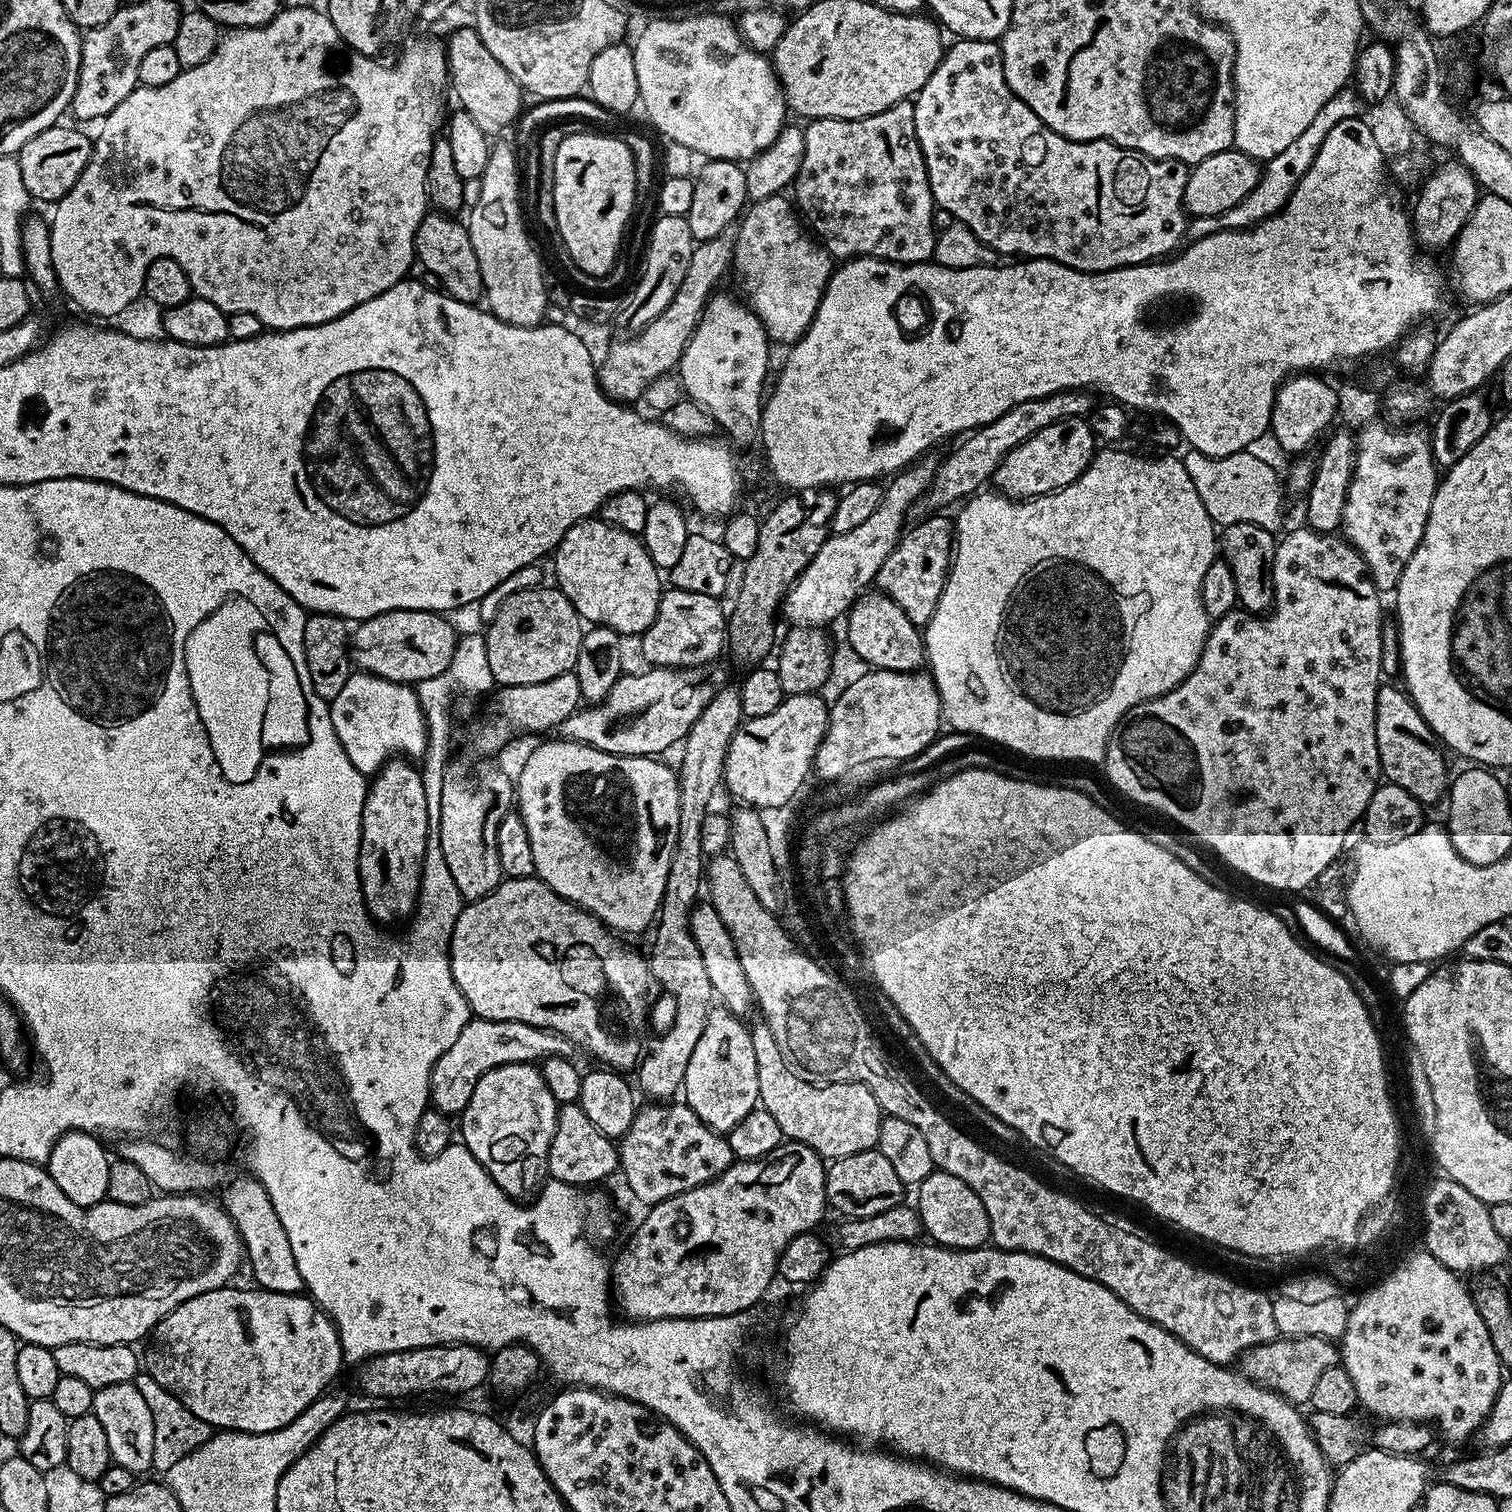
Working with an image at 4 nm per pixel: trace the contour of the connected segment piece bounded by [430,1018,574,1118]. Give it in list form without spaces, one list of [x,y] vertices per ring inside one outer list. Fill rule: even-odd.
[[[469,1019],[468,1024],[462,1026],[462,1034],[458,1034],[454,1046],[450,1046],[450,1050],[446,1050],[446,1054],[442,1054],[432,1067],[431,1107],[449,1118],[455,1117],[464,1111],[466,1102],[470,1102],[470,1094],[474,1094],[474,1086],[478,1086],[478,1078],[482,1078],[482,1074],[503,1064],[540,1062],[549,1056],[568,1058],[573,1055],[571,1052],[574,1052],[572,1043],[548,1028],[513,1020]]]

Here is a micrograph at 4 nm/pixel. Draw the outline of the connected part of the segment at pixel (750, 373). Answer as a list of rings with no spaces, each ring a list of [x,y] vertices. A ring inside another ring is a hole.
[[[723,290],[717,291],[708,297],[708,302],[700,313],[700,321],[686,342],[678,365],[680,384],[684,387],[683,395],[700,405],[713,421],[719,427],[721,424],[730,435],[759,437],[762,401],[766,396],[764,379],[768,376],[768,346],[770,347],[770,339],[767,330],[749,305],[744,302],[739,304]]]

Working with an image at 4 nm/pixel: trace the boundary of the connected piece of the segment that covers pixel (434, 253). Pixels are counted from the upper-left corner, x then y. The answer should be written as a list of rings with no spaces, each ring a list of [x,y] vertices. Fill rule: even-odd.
[[[429,211],[418,226],[416,260],[424,272],[434,274],[441,289],[458,302],[476,304],[481,299],[484,283],[482,270],[478,270],[478,254],[474,254],[470,234],[461,221],[459,224],[451,215]]]

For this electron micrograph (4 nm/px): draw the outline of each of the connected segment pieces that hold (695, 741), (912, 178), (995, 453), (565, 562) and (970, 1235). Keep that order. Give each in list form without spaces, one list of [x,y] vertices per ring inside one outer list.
[[[727,686],[721,687],[712,701],[702,710],[702,714],[698,715],[698,720],[694,722],[693,728],[689,730],[688,735],[682,741],[682,749],[684,748],[684,757],[680,760],[680,768],[678,767],[678,779],[680,782],[680,817],[678,818],[678,838],[674,842],[674,854],[670,858],[670,874],[666,874],[666,890],[664,891],[664,897],[660,903],[660,910],[658,913],[658,919],[655,921],[654,929],[656,928],[656,937],[652,940],[652,956],[647,957],[648,962],[648,971],[650,973],[650,980],[653,985],[656,984],[660,987],[660,993],[655,993],[654,999],[650,1004],[650,1039],[646,1044],[646,1051],[641,1055],[638,1061],[638,1067],[635,1069],[634,1075],[640,1079],[640,1088],[639,1091],[645,1092],[648,1095],[648,1098],[651,1098],[656,1102],[664,1102],[669,1098],[675,1097],[672,1096],[681,1091],[684,1087],[684,1075],[686,1074],[686,1062],[690,1062],[690,1054],[694,1054],[694,1046],[698,1046],[698,1038],[702,1038],[702,1030],[706,1026],[706,1018],[708,1017],[708,1011],[714,1007],[714,993],[712,987],[710,986],[710,978],[706,978],[706,966],[702,963],[702,954],[698,954],[698,946],[696,945],[696,940],[692,936],[692,925],[690,923],[692,918],[692,910],[694,905],[701,899],[700,888],[702,892],[702,885],[706,880],[706,857],[704,851],[702,850],[702,822],[704,817],[709,815],[710,807],[708,808],[708,803],[712,800],[712,795],[716,792],[716,787],[719,789],[721,787],[722,781],[724,779],[724,759],[728,753],[728,746],[734,734],[740,729],[742,721],[745,719],[744,711],[742,710],[742,698],[740,697],[739,687],[732,686],[732,688],[726,688]]]
[[[903,100],[886,110],[882,114],[874,114],[870,118],[861,120],[808,120],[804,128],[804,153],[800,169],[794,181],[794,204],[799,215],[806,221],[807,227],[814,233],[816,240],[837,261],[851,260],[857,256],[876,256],[879,260],[892,260],[895,264],[923,264],[933,259],[937,229],[932,229],[932,191],[926,174],[926,162],[922,158],[920,143],[914,130],[914,103],[912,100]]]
[[[1072,389],[1058,394],[1048,395],[1044,399],[1031,399],[1028,402],[1016,403],[1004,415],[1000,415],[992,423],[981,425],[971,434],[959,441],[960,445],[943,461],[936,465],[936,473],[932,484],[922,497],[922,504],[932,508],[928,510],[944,510],[947,504],[963,501],[985,487],[984,482],[995,475],[1001,458],[1010,450],[1017,448],[1026,438],[1032,437],[1038,430],[1053,425],[1054,422],[1068,417],[1089,415],[1095,407],[1093,396],[1085,389]]]
[[[599,518],[580,520],[566,530],[554,559],[555,583],[566,594],[581,621],[609,628],[624,638],[639,637],[654,622],[662,595],[662,572],[650,562],[650,554],[646,554],[640,536],[631,536]]]
[[[933,1170],[919,1184],[920,1223],[923,1231],[928,1232],[933,1241],[943,1244],[945,1248],[982,1248],[990,1240],[990,1222],[986,1214],[986,1206],[982,1206],[982,1198],[962,1182],[962,1178],[954,1178],[954,1174],[946,1174]]]

